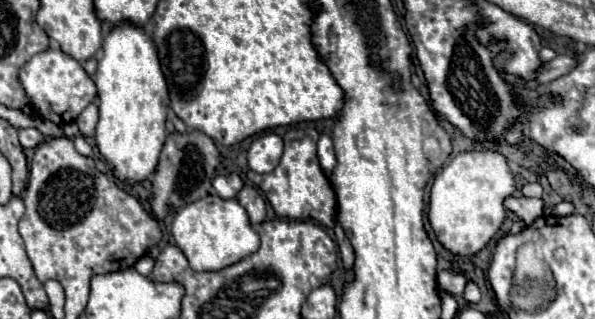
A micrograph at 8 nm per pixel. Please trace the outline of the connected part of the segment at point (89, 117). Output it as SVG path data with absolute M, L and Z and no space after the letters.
M90 104L90 106L76 118L76 124L78 124L82 136L94 136L96 122L98 122L98 106L96 106L96 104Z

